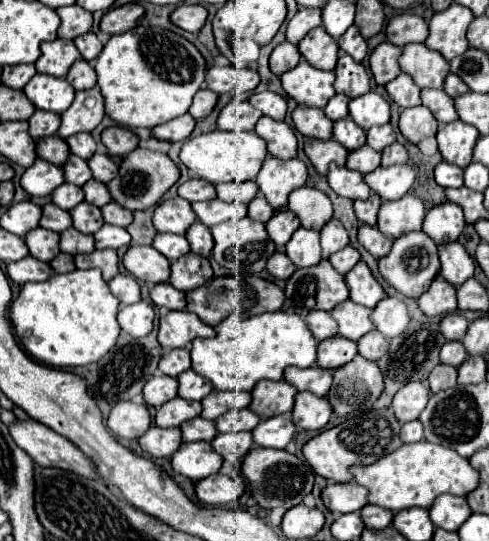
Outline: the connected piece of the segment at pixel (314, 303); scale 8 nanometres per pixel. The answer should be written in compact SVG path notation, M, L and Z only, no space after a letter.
M323 259L315 267L297 269L289 279L285 287L287 305L305 317L313 309L331 311L341 301L349 299L349 289L345 283L345 277L341 273L335 273L333 265Z

